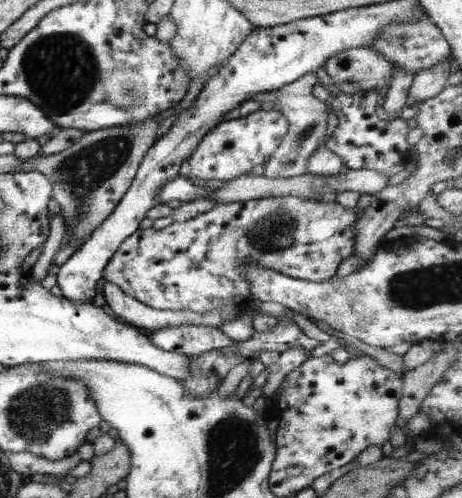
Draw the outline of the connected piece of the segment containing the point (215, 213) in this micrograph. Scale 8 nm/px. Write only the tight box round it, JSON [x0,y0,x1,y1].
[103,195,357,315]

